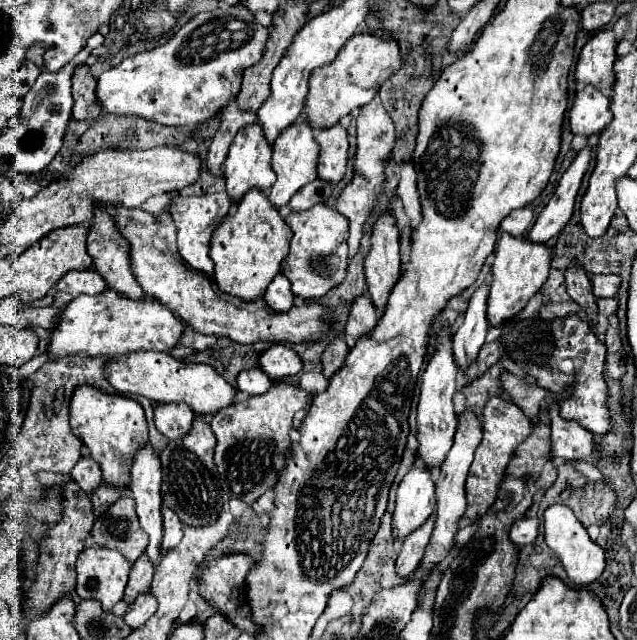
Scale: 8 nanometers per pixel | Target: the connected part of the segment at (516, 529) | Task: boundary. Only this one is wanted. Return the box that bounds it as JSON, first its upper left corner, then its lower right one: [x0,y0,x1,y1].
[511,518,537,546]

